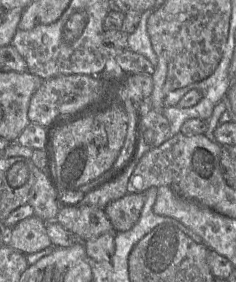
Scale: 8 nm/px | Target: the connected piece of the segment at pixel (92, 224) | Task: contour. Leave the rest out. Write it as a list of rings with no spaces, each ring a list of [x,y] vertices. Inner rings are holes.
[[[62,205],[55,221],[76,234],[83,243],[106,233],[116,233],[103,209],[94,206]]]

